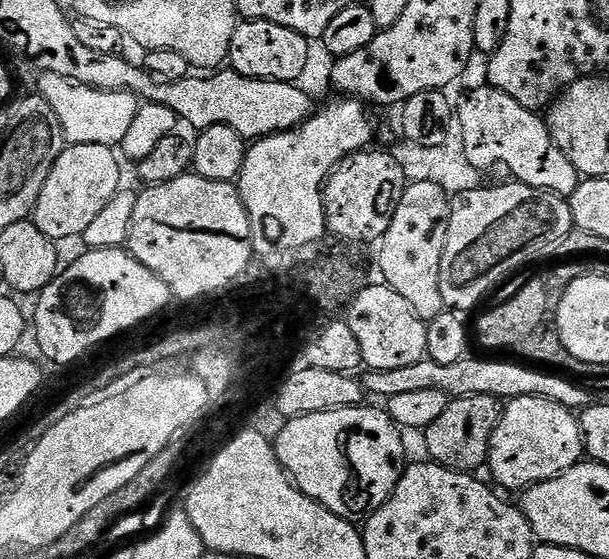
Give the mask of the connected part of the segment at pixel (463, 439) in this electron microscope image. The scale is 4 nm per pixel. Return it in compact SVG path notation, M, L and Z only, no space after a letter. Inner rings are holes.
M469 395L448 400L444 413L425 430L426 456L437 465L458 473L474 474L488 464L493 431L501 419L504 402L493 395Z

